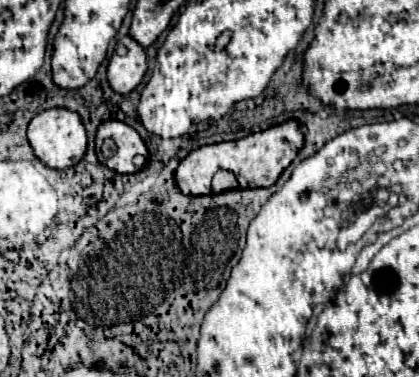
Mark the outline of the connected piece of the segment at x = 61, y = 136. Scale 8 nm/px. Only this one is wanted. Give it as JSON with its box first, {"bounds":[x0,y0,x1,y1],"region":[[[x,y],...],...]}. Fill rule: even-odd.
{"bounds":[28,108,88,170],"region":[[[50,108],[40,114],[36,114],[28,126],[28,140],[34,150],[34,154],[50,168],[64,170],[74,164],[78,164],[88,148],[88,136],[86,128],[78,116],[78,112],[66,110],[66,108]]]}

